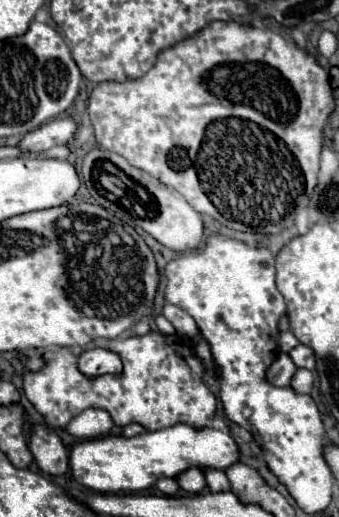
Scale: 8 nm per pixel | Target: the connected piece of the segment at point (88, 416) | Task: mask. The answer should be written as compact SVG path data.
M87 409L81 415L77 415L67 425L65 431L69 435L77 437L77 439L95 439L95 437L109 435L111 429L113 429L113 421L111 421L107 411L103 411L103 409Z

